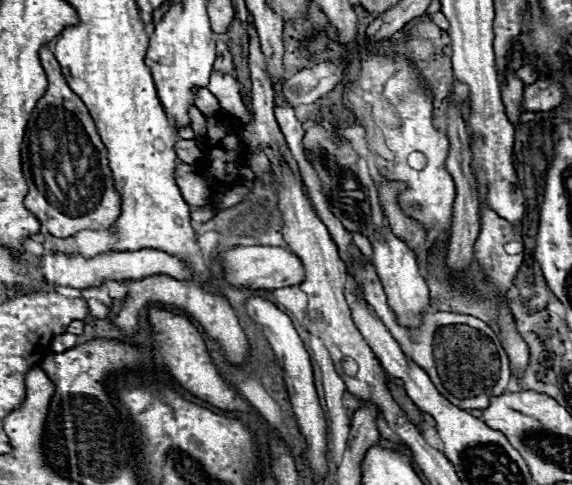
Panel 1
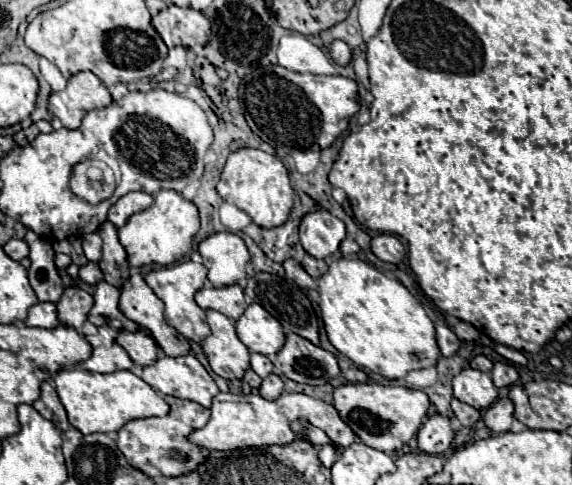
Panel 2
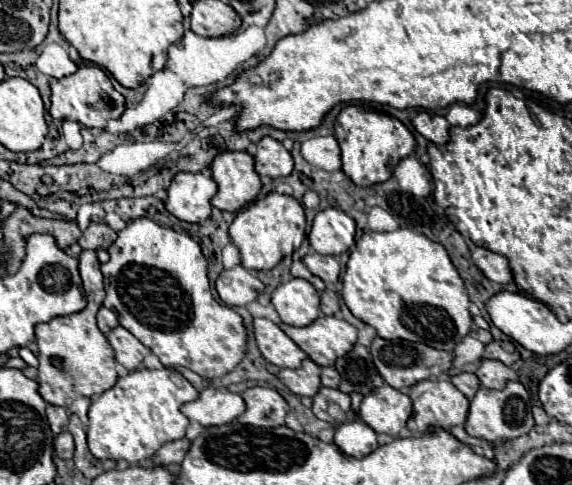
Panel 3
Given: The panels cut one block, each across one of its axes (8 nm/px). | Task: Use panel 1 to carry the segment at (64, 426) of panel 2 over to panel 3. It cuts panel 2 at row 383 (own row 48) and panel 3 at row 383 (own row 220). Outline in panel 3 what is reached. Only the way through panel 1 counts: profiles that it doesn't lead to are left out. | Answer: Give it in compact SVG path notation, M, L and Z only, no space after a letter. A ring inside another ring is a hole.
M82 250L80 254L80 276L86 292L86 308L70 316L58 316L50 322L36 326L38 342L38 384L40 394L46 402L54 406L68 408L80 396L98 396L112 388L118 380L114 350L108 344L106 336L96 326L96 312L104 300L104 276L100 272L100 262L94 250Z

